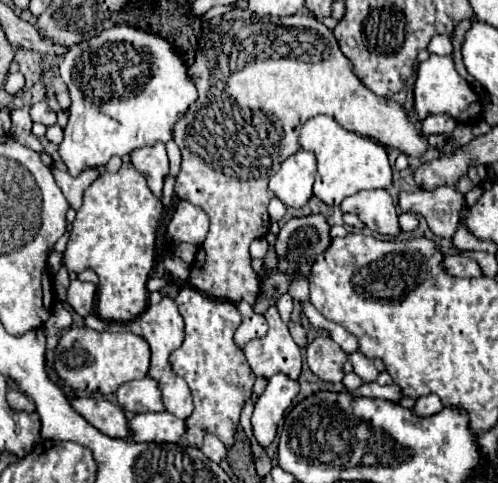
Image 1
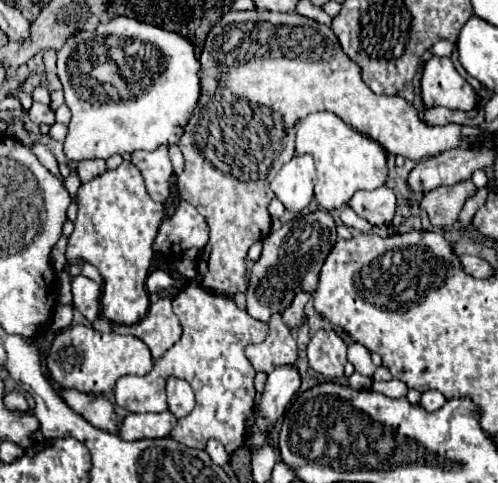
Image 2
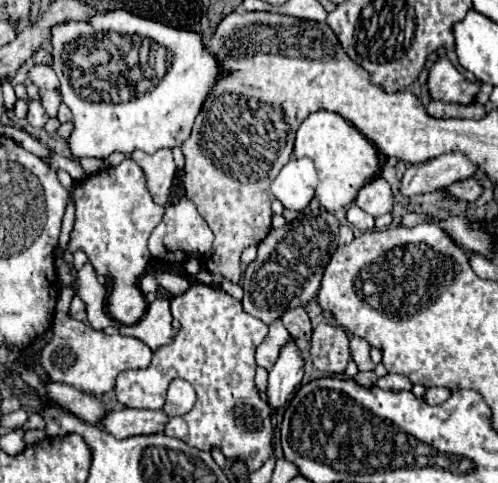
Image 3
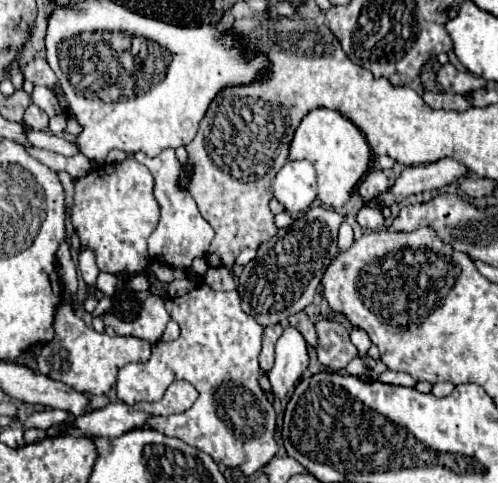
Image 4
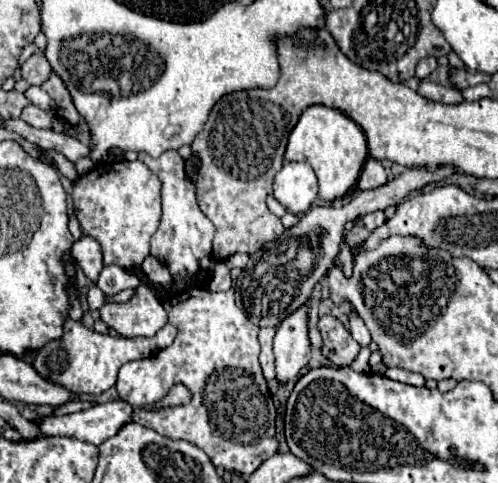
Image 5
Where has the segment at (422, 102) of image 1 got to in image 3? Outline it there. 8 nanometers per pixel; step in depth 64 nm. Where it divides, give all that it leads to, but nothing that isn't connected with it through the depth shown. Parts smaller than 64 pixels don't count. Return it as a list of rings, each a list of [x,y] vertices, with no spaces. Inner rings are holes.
[[[438,58],[428,76],[428,88],[432,98],[456,104],[472,104],[480,92],[480,82],[466,80],[448,58]]]

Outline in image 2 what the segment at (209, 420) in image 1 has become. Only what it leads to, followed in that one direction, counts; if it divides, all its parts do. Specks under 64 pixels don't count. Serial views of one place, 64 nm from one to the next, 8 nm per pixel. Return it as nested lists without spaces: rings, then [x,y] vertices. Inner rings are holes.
[[[190,282],[172,300],[174,314],[182,326],[182,338],[168,350],[154,368],[144,376],[122,376],[114,386],[116,404],[128,412],[162,412],[164,410],[164,390],[170,376],[184,378],[196,392],[194,410],[180,418],[172,428],[170,436],[190,448],[206,448],[210,438],[218,440],[228,454],[238,448],[248,448],[254,452],[266,442],[266,432],[256,426],[256,390],[250,360],[244,354],[246,344],[258,344],[268,336],[268,326],[254,320],[246,310],[238,308],[230,296],[216,294],[196,282]]]

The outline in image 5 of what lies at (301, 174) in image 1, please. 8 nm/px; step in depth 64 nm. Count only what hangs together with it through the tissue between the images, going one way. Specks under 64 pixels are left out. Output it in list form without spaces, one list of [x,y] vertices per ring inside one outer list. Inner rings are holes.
[[[286,162],[274,178],[274,198],[292,214],[304,214],[318,196],[318,182],[308,162]]]

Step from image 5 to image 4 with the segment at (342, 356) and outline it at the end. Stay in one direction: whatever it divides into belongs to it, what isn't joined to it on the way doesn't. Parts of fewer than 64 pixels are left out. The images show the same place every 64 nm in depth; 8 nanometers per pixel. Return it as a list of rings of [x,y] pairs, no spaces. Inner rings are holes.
[[[318,320],[316,330],[320,338],[316,346],[318,360],[332,372],[344,370],[348,362],[358,354],[356,346],[350,342],[348,330],[336,320]]]

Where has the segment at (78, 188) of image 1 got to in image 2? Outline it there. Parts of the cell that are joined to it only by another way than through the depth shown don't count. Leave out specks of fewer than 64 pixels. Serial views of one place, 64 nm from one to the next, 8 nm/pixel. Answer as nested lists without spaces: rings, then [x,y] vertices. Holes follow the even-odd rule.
[[[32,142],[30,144],[30,150],[36,154],[36,158],[52,172],[52,174],[56,174],[58,178],[62,178],[60,174],[58,174],[58,162],[56,162],[56,158],[54,158],[54,154],[44,146],[44,144],[40,144],[40,142]],[[82,160],[78,164],[78,176],[80,176],[82,182],[88,182],[88,180],[96,178],[104,170],[106,170],[106,164],[102,160]]]

